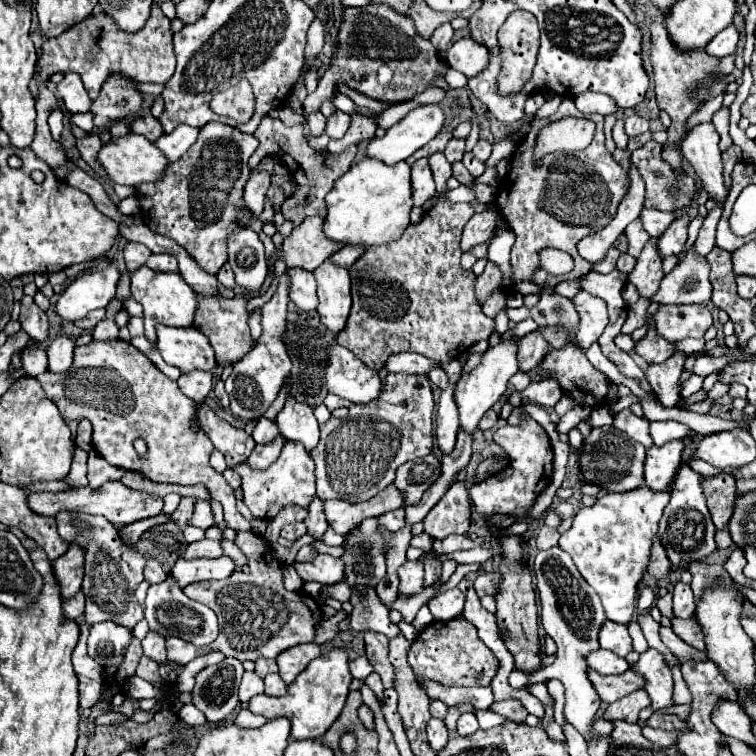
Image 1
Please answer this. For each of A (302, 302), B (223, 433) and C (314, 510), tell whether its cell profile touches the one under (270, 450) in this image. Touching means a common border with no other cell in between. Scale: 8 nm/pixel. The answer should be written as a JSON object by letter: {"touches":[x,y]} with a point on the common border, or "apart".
{"A":"apart","B":{"touches":[251,453]},"C":"apart"}

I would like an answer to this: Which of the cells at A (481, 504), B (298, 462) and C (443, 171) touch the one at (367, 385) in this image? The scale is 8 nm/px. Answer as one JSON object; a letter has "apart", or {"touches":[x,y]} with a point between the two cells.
{"A":"apart","B":"apart","C":{"touches":[357,356]}}

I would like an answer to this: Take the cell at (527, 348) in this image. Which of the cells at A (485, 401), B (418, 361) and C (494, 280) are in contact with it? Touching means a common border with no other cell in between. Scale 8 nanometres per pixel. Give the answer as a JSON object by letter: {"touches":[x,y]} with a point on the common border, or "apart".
{"A":{"touches":[516,355]},"B":"apart","C":"apart"}

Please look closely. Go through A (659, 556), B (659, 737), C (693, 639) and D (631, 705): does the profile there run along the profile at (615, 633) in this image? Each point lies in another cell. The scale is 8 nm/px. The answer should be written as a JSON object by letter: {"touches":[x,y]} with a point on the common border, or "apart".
{"A":"apart","B":"apart","C":"apart","D":"apart"}

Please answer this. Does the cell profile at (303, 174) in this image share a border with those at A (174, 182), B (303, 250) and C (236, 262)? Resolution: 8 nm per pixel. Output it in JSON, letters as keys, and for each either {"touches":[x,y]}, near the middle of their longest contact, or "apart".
{"A":{"touches":[253,152]},"B":{"touches":[308,217]},"C":"apart"}

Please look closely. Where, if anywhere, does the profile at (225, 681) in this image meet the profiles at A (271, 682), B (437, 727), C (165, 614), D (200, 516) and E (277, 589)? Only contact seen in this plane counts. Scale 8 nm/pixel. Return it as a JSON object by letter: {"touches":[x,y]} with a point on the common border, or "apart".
{"A":"apart","B":"apart","C":"apart","D":"apart","E":{"touches":[234,657]}}

